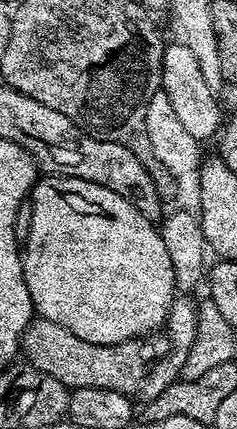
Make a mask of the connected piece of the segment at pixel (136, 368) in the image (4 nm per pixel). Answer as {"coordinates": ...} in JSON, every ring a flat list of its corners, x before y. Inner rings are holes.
{"coordinates":[[39,316,20,338,20,348,27,365,54,376,69,391,78,388,110,388,114,392,131,395,159,358,166,356,172,347,167,333,157,332,139,338,131,338,122,344,90,344,90,340,78,340,74,332,66,332,62,324,54,324]]}

